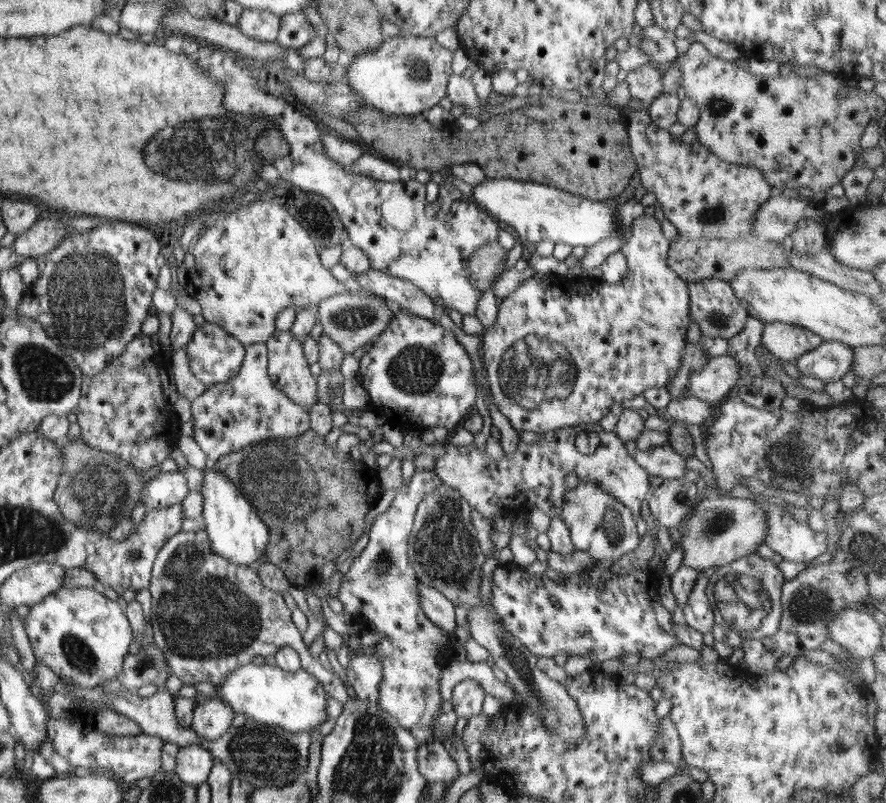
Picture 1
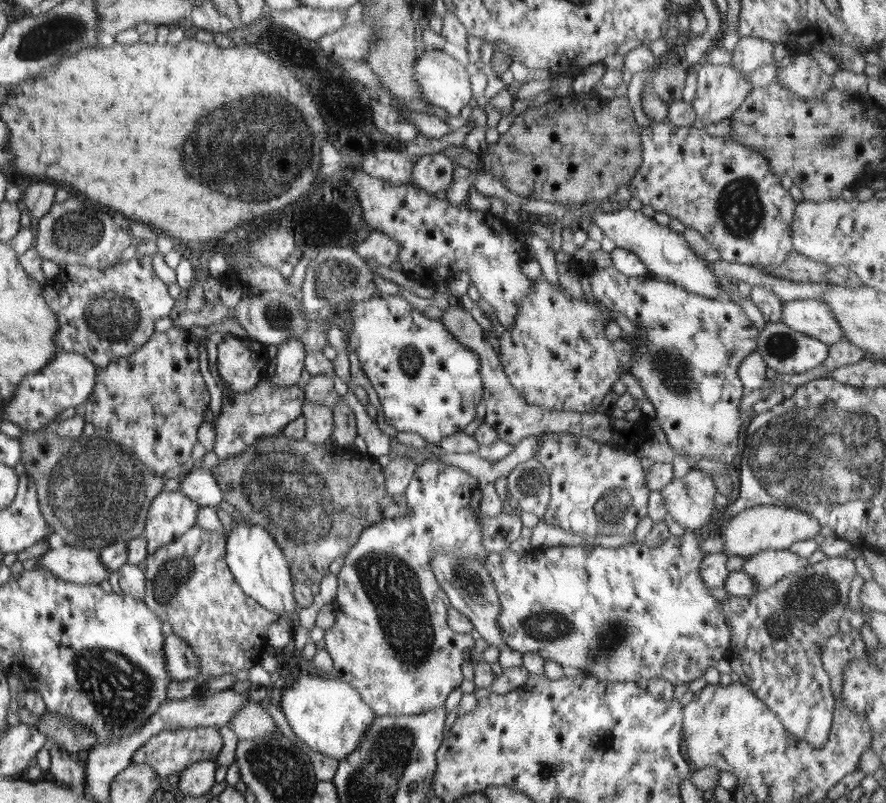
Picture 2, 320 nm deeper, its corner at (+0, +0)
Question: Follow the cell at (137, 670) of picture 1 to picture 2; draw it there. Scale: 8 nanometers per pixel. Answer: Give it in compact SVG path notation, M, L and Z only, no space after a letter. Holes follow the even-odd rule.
M173 633L164 639L163 649L172 681L200 677L199 656L193 651L186 639Z

